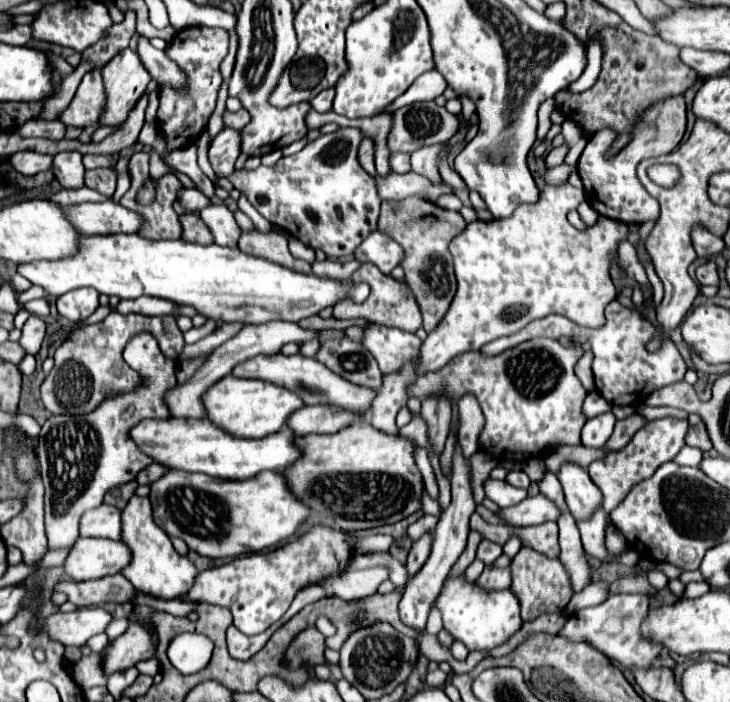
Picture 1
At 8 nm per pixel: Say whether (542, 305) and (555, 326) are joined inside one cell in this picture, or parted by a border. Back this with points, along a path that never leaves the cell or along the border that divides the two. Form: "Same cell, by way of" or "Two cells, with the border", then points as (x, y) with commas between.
Two cells, with the border (480, 351), (490, 341), (513, 335), (526, 327), (528, 323), (548, 315), (564, 316), (584, 327), (598, 328), (604, 326), (608, 303), (616, 298)

